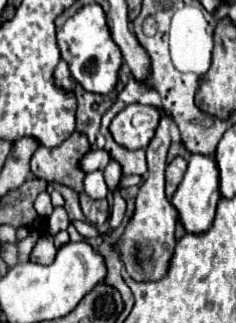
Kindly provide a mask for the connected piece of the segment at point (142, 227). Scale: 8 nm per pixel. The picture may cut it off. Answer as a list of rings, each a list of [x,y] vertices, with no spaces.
[[[167,112],[161,114],[159,126],[155,130],[153,140],[149,142],[147,150],[147,164],[149,164],[149,174],[143,182],[143,186],[139,188],[137,200],[135,200],[135,214],[129,220],[121,242],[117,244],[117,250],[121,254],[121,260],[127,268],[127,274],[137,280],[137,282],[151,282],[151,280],[161,280],[167,272],[169,272],[169,264],[175,252],[175,226],[177,226],[177,216],[175,216],[175,208],[171,208],[171,202],[165,198],[165,158],[167,158],[167,150],[171,144],[171,134],[169,134],[169,126],[171,126],[171,116]]]

